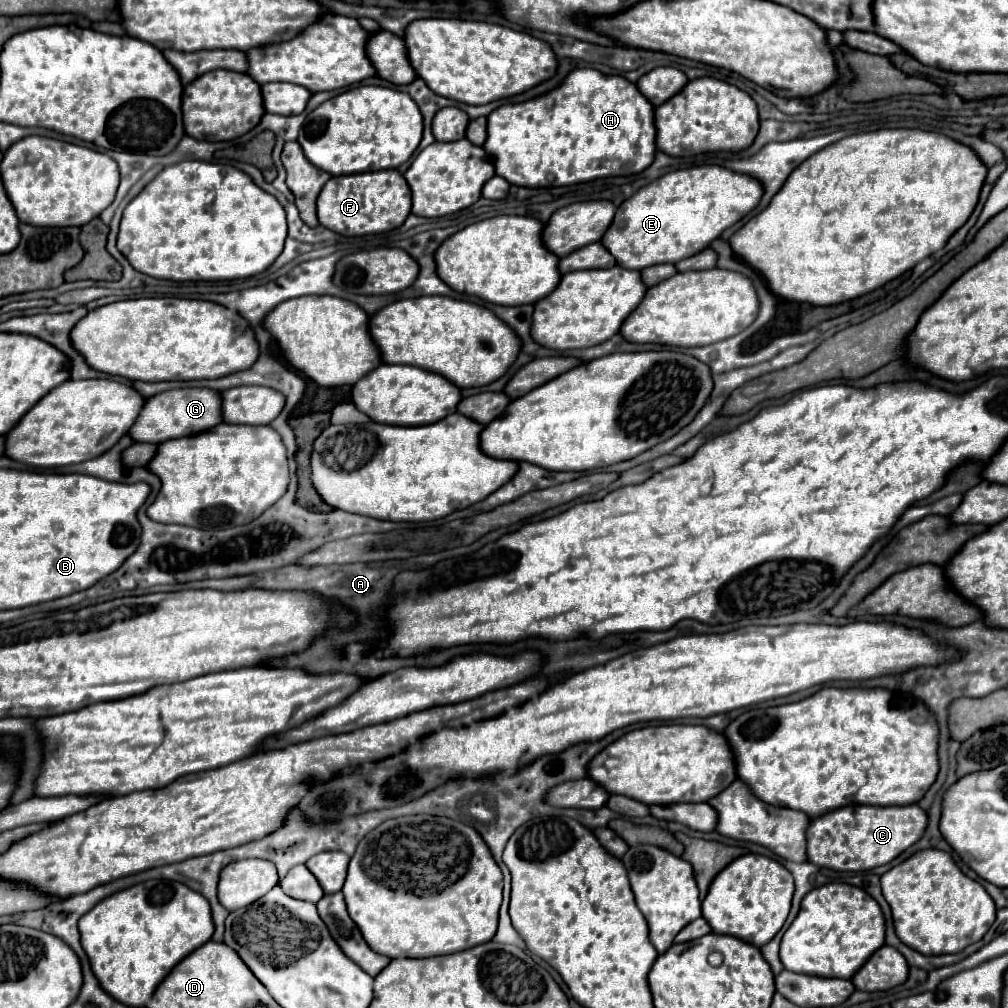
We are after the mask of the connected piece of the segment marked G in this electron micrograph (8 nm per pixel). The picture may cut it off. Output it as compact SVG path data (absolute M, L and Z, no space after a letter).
M179 388L155 394L145 400L137 420L129 428L129 436L135 442L161 444L171 438L191 436L197 432L205 432L221 422L221 396L209 388Z

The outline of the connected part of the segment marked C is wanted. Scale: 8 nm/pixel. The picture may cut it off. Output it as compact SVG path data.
M917 804L911 806L845 806L837 808L821 818L815 818L807 830L807 856L809 862L825 866L837 872L865 872L877 866L883 866L913 846L927 826L927 814Z

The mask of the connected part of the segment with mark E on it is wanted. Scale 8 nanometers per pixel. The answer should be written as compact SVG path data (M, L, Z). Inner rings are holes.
M693 166L673 170L637 190L629 200L625 200L617 208L613 224L601 238L601 244L605 244L609 252L613 252L617 264L623 268L641 270L655 264L675 264L683 258L689 258L705 250L723 230L727 230L735 222L739 222L745 214L749 214L759 204L759 200L761 200L761 184L751 176L741 176L721 166Z

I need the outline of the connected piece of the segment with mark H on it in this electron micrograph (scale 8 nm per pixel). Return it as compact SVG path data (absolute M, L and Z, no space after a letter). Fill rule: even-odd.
M593 68L573 70L565 82L521 104L505 104L487 118L485 152L493 158L499 176L505 176L515 186L549 188L591 182L607 176L631 176L643 172L655 158L655 120L653 104L641 96L639 88L623 76L607 76Z

